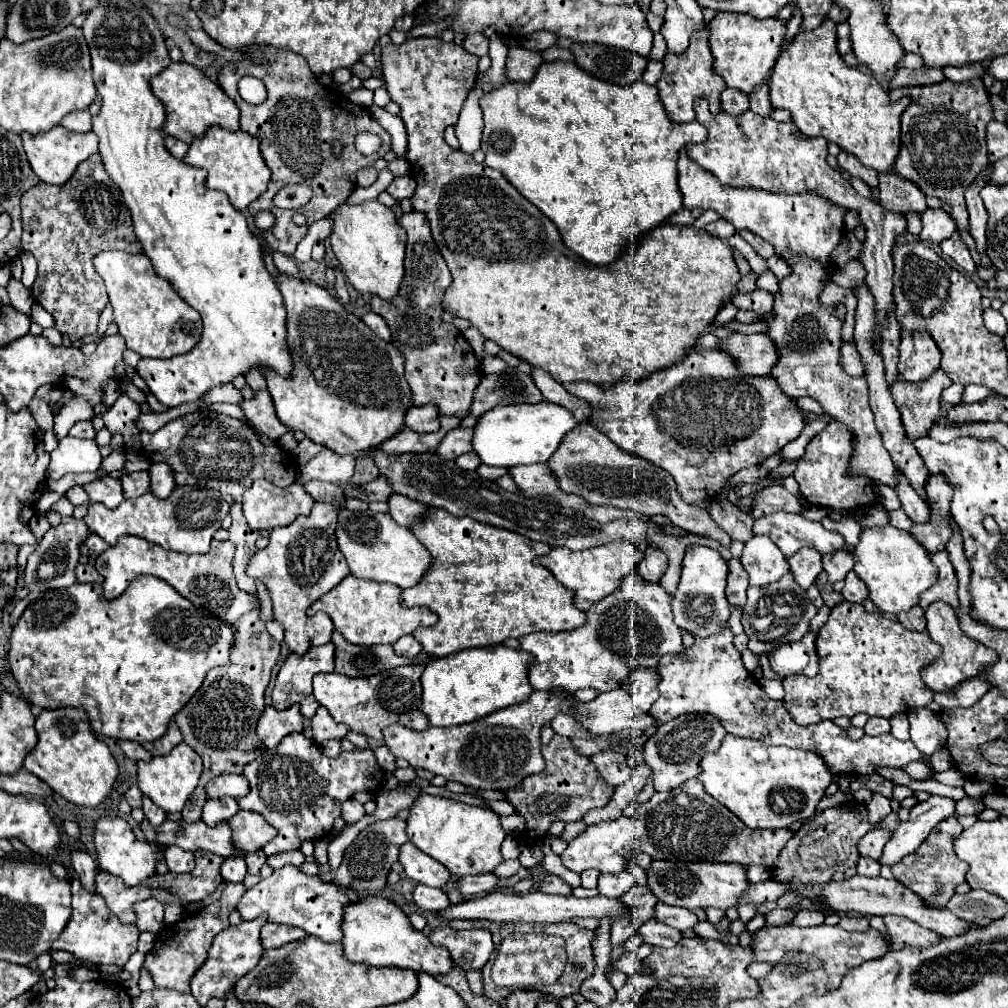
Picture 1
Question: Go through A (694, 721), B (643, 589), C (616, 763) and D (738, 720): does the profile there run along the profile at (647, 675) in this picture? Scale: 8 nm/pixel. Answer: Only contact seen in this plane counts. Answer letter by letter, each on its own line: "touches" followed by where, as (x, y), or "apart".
A: apart
B: touches (636, 666)
C: apart
D: touches (658, 688)

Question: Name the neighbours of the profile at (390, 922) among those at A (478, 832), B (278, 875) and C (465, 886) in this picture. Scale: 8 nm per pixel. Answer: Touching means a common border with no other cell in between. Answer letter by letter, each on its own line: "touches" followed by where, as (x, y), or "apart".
A: apart
B: touches (342, 921)
C: apart

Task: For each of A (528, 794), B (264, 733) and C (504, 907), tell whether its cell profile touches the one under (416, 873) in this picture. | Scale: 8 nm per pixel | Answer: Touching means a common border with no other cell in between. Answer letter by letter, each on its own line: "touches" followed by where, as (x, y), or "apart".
A: apart
B: apart
C: apart

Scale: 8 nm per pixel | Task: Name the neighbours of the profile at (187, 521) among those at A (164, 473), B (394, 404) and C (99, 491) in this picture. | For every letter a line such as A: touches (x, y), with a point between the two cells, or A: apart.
A: touches (162, 498)
B: apart
C: touches (105, 504)

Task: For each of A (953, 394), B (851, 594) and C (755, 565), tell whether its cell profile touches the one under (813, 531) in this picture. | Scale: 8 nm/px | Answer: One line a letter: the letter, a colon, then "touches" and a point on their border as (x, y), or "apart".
A: apart
B: apart
C: touches (773, 542)

